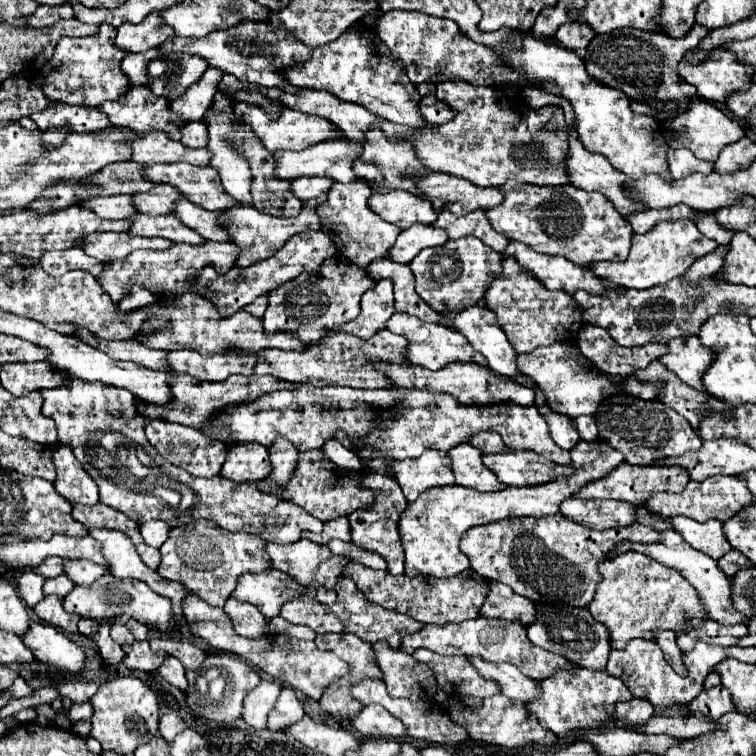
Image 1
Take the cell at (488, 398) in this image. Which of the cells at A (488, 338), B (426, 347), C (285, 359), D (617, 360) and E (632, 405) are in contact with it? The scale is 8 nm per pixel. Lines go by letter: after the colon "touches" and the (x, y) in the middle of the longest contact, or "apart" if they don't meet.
A: touches (493, 370)
B: touches (444, 366)
C: touches (384, 372)
D: apart
E: apart

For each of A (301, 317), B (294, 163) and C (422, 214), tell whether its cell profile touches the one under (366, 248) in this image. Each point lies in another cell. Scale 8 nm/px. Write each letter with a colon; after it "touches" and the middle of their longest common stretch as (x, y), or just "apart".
A: touches (349, 261)
B: touches (344, 183)
C: touches (379, 214)

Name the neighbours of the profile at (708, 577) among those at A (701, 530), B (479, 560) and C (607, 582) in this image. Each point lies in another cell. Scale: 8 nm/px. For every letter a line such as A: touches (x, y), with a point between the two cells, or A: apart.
A: touches (692, 546)
B: touches (632, 541)
C: touches (670, 567)

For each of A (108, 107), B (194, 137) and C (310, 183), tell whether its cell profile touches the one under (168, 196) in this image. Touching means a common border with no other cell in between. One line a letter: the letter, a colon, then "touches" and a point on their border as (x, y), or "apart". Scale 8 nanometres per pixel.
A: apart
B: apart
C: apart

